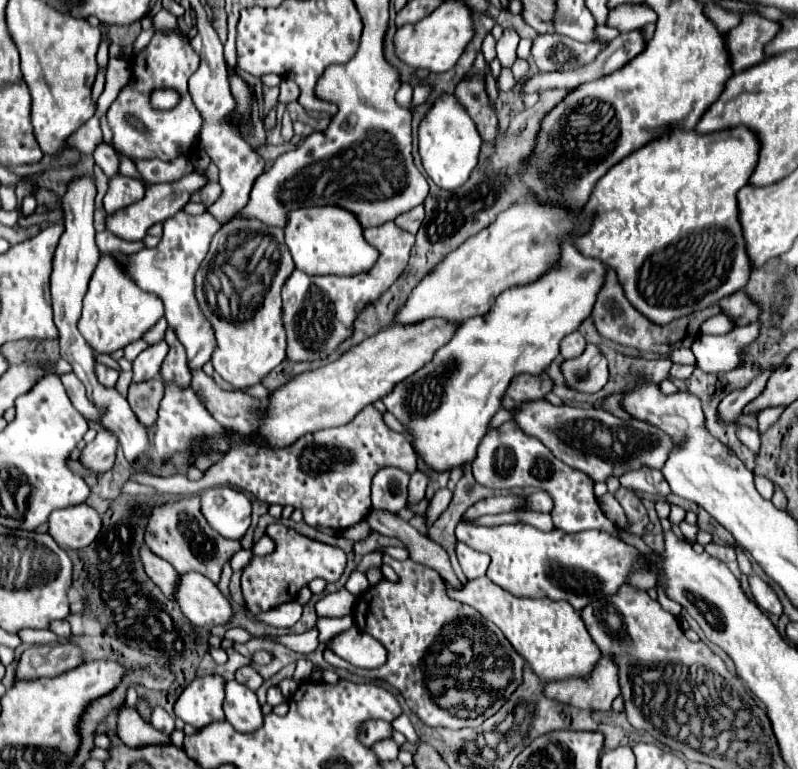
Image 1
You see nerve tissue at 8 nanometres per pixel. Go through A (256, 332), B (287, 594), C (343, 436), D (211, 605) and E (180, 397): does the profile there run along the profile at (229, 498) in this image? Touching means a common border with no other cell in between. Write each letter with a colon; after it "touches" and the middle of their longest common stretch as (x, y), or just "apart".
A: apart
B: apart
C: touches (226, 485)
D: apart
E: apart

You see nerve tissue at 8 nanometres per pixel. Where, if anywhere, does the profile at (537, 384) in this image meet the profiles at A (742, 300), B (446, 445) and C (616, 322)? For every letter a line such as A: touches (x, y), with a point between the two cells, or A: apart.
A: apart
B: touches (512, 381)
C: apart

